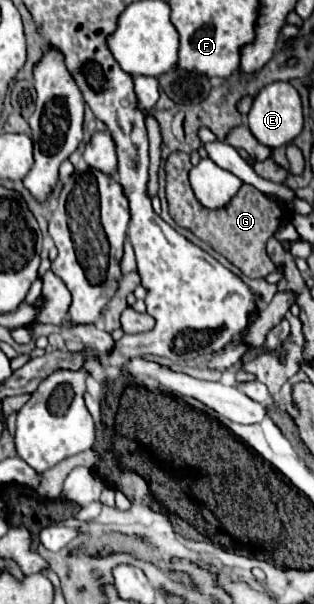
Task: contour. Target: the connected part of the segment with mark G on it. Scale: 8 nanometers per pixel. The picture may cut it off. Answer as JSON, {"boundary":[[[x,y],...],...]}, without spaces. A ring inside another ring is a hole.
{"boundary":[[[173,152],[167,158],[165,172],[167,172],[167,204],[169,204],[169,214],[171,218],[183,226],[189,228],[197,238],[207,242],[215,252],[225,256],[231,264],[235,264],[245,276],[249,278],[265,278],[267,274],[273,272],[273,262],[267,256],[267,240],[275,234],[275,230],[287,220],[285,210],[263,196],[257,188],[245,184],[237,196],[231,198],[231,202],[223,208],[209,210],[201,206],[199,200],[195,200],[193,190],[189,190],[189,174],[191,164],[189,164],[189,154],[185,152]]]}

